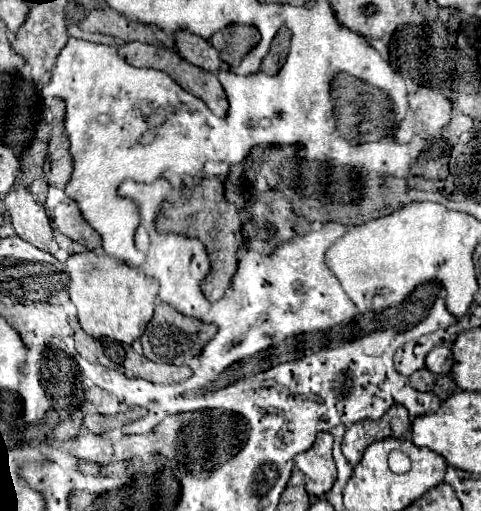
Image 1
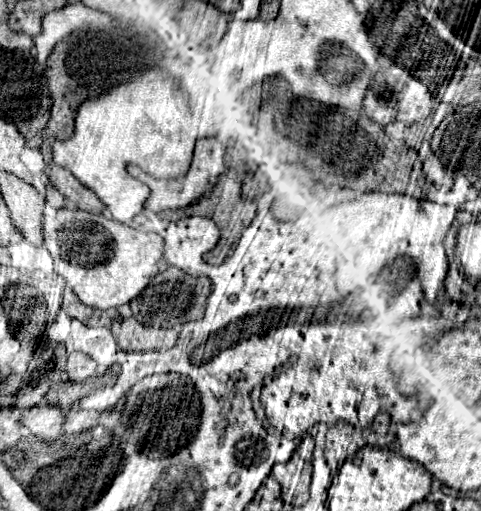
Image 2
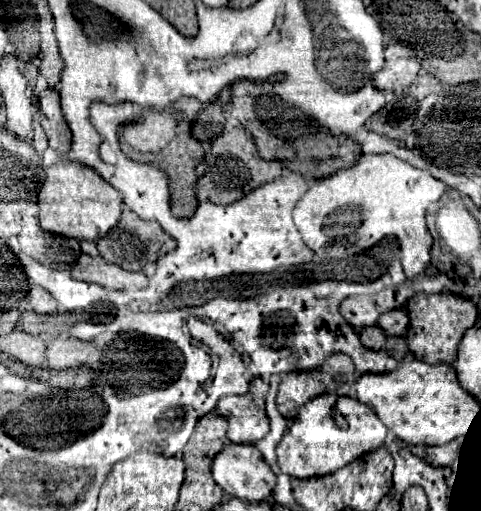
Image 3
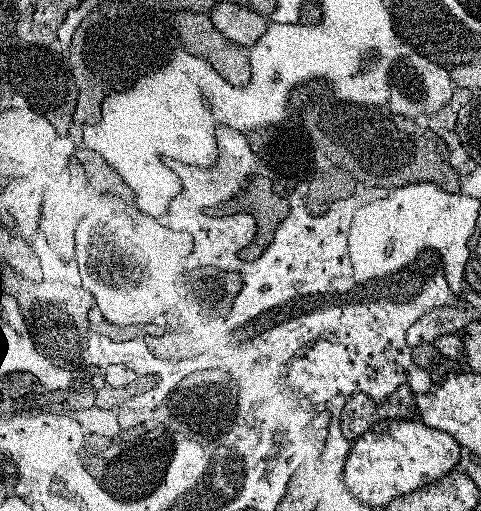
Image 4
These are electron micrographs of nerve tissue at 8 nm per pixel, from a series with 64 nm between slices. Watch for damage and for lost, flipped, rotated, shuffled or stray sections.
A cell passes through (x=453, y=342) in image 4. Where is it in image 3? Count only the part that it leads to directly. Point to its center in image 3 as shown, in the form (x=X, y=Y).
(x=395, y=324)

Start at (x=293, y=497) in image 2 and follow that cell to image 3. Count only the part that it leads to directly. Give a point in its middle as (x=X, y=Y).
(x=249, y=421)

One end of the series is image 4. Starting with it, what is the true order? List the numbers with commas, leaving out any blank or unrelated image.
4, 2, 1, 3

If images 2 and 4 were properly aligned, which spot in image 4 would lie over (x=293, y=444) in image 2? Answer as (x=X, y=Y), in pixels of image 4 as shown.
(x=307, y=417)

